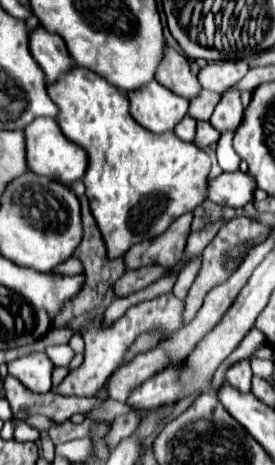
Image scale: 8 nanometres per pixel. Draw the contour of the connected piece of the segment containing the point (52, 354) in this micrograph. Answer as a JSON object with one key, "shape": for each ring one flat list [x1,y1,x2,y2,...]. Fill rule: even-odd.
{"shape":[[61,344,61,346,47,346,45,354,53,360,55,366,65,366,71,362,73,358,73,350,69,348,69,344]]}

